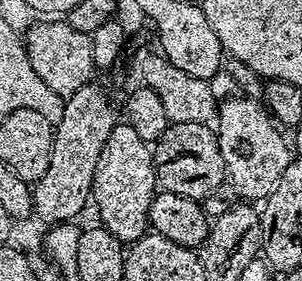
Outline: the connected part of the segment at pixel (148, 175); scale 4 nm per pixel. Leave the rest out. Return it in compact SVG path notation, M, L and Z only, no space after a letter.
M116 123L113 131L109 131L105 148L101 150L101 159L97 159L93 205L99 208L102 228L124 243L140 241L149 229L151 204L156 192L152 146L141 139L128 123Z

